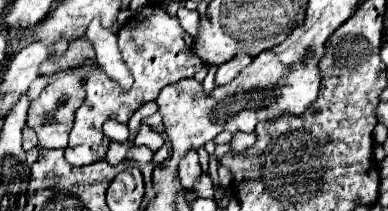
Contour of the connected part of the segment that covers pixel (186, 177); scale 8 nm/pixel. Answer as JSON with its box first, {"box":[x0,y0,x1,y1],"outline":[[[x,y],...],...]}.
{"box":[179,150,201,190],"outline":[[[187,150],[187,154],[179,162],[179,178],[181,178],[183,188],[189,190],[193,186],[193,182],[199,178],[199,174],[201,174],[201,166],[199,166],[199,158],[197,158],[197,150]]]}

